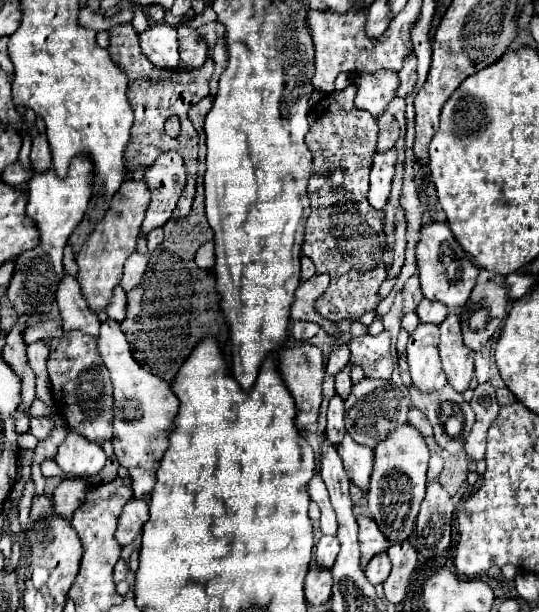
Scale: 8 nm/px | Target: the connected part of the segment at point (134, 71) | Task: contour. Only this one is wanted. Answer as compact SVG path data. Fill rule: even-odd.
M130 23L126 25L116 25L110 33L110 55L114 61L120 65L130 75L130 85L128 85L128 99L134 107L134 125L132 125L132 141L130 147L126 149L128 153L128 169L138 169L140 165L150 165L154 157L158 157L164 151L176 151L184 153L186 159L198 153L198 133L188 119L188 109L196 105L202 97L208 95L208 81L214 71L214 61L208 57L202 67L198 69L158 69L154 67L146 55L142 53L138 45L138 33ZM170 115L178 115L182 123L182 131L176 139L164 133L164 121Z

